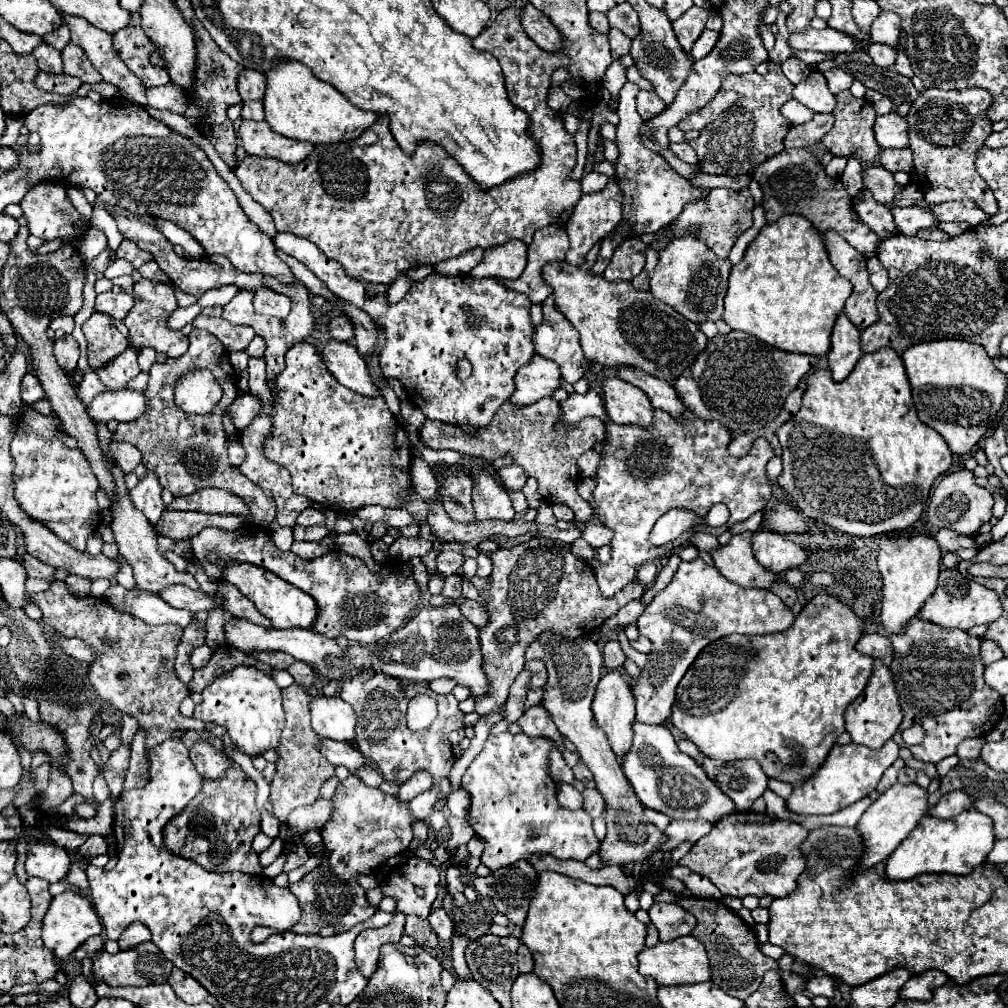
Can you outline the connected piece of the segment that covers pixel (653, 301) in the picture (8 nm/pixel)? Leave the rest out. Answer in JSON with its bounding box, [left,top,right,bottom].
[542,243,706,383]

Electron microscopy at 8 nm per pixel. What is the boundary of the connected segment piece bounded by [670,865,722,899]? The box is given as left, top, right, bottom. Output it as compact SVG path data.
M682 865L670 869L670 875L684 881L686 887L700 899L722 899L720 889L716 889L716 885L712 885L712 881L708 881L708 877L696 875L696 873L692 873L690 869L686 869Z

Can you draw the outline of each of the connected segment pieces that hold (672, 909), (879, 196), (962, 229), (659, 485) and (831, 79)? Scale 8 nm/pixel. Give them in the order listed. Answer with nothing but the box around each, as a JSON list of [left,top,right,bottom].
[[648,903,696,941],[862,165,900,205],[938,223,970,237],[557,389,774,597],[824,69,852,95]]

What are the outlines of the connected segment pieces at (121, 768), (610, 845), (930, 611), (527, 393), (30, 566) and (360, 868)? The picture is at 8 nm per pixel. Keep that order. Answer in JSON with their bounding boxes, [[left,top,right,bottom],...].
[[102,745,130,801],[526,631,664,867],[918,569,1002,631],[510,355,562,405],[20,553,54,581],[288,775,412,937]]

